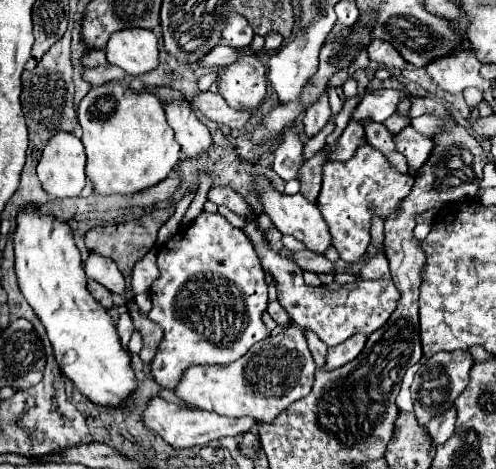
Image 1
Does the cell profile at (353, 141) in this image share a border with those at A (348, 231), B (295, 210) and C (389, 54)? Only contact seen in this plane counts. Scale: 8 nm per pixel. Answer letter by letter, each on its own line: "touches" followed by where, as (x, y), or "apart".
A: touches (349, 158)
B: apart
C: apart

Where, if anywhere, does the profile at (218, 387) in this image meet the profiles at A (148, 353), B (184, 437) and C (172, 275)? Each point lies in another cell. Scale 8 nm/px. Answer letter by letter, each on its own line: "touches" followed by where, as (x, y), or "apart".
A: apart
B: touches (222, 414)
C: touches (219, 364)

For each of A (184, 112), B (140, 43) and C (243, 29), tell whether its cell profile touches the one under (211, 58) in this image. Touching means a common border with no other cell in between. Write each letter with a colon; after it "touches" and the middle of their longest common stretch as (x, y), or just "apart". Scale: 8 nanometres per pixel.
A: apart
B: apart
C: touches (229, 44)

